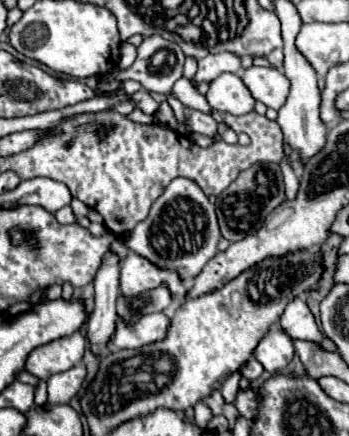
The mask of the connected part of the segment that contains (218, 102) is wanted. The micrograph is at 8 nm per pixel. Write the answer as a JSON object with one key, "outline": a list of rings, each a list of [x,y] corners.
{"outline":[[[221,74],[217,76],[205,94],[209,106],[217,112],[229,112],[233,116],[241,116],[253,110],[253,96],[241,82],[237,74]]]}

